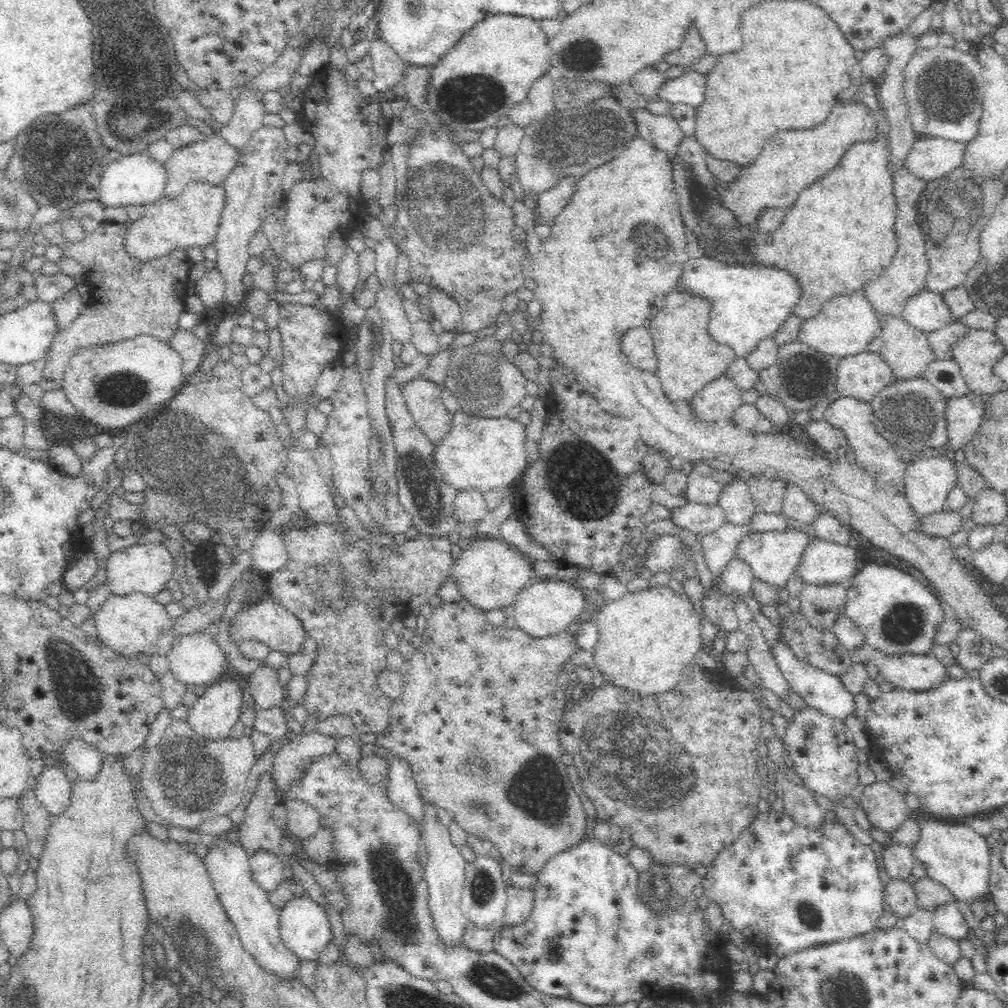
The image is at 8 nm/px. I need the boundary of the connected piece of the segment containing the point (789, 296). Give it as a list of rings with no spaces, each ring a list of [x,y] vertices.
[[[690,258],[684,262],[684,272],[680,284],[688,284],[692,289],[714,298],[712,306],[712,320],[710,320],[710,333],[718,341],[726,341],[732,346],[736,356],[747,357],[756,350],[756,346],[764,338],[774,337],[774,334],[786,324],[786,320],[793,315],[792,310],[800,303],[804,295],[804,287],[798,279],[794,278],[788,270],[778,268],[766,262],[718,262],[706,258]]]

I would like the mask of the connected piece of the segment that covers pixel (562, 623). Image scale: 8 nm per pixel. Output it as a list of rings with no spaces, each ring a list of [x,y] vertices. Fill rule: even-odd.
[[[543,578],[541,582],[524,585],[510,606],[511,615],[516,619],[518,628],[534,637],[562,632],[577,622],[579,615],[593,606],[589,598],[585,598],[583,589],[577,584],[555,578]]]

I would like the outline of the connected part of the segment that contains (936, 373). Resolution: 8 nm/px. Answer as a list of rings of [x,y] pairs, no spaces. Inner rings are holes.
[[[935,358],[928,363],[922,376],[948,398],[964,396],[971,392],[966,377],[962,375],[962,367],[956,359]]]

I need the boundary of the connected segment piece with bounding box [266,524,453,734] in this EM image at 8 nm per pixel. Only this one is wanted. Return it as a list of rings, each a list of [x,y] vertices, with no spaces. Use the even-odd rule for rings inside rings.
[[[291,525],[286,527],[281,531],[281,538],[284,545],[288,550],[288,564],[281,568],[280,570],[271,572],[267,574],[267,584],[270,590],[270,597],[275,600],[280,606],[285,610],[288,610],[291,614],[294,614],[298,619],[304,623],[306,627],[306,632],[308,636],[314,637],[318,641],[317,656],[313,661],[311,668],[305,673],[308,679],[308,689],[304,698],[302,699],[302,704],[308,711],[308,714],[316,716],[318,720],[321,718],[329,717],[334,713],[346,713],[353,718],[354,724],[357,726],[357,732],[366,733],[368,731],[380,732],[390,726],[390,715],[389,710],[392,708],[392,703],[395,701],[392,697],[388,696],[382,689],[377,685],[377,675],[378,669],[386,664],[386,655],[389,653],[388,645],[384,641],[384,638],[380,636],[380,624],[388,624],[390,616],[392,616],[392,590],[404,590],[404,608],[408,604],[408,608],[411,610],[418,609],[418,604],[424,600],[424,598],[430,598],[430,596],[436,595],[438,590],[446,584],[449,580],[449,571],[451,570],[452,564],[452,545],[447,534],[420,534],[414,540],[407,540],[405,544],[401,546],[396,546],[393,551],[378,548],[375,544],[369,542],[368,538],[364,540],[359,540],[358,549],[348,549],[344,545],[344,541],[340,539],[338,533],[334,533],[332,527],[326,527],[324,525],[310,525],[309,528],[303,530],[299,528],[298,525]]]

